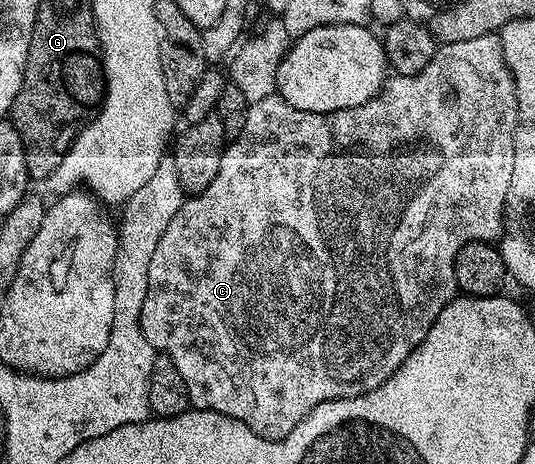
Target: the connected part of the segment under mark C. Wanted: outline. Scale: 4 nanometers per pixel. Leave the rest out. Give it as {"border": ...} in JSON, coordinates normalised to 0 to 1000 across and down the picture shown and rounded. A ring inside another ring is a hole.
{"border":[[[929,73],[895,78],[888,86],[834,91],[819,97],[806,138],[798,138],[798,147],[791,147],[791,155],[783,155],[776,164],[729,166],[703,207],[686,216],[686,224],[671,224],[665,233],[628,237],[617,246],[566,241],[559,233],[536,224],[536,216],[529,216],[516,198],[492,216],[471,222],[462,241],[462,267],[454,267],[454,284],[421,317],[417,345],[409,351],[409,373],[404,375],[402,388],[394,388],[394,397],[387,397],[387,405],[379,405],[379,414],[348,425],[335,457],[327,457],[327,474],[320,474],[320,483],[312,483],[312,500],[305,500],[305,517],[297,517],[297,526],[290,526],[290,552],[282,552],[282,586],[275,586],[275,647],[267,647],[267,672],[264,675],[267,724],[275,724],[275,741],[282,741],[295,765],[316,772],[327,784],[327,793],[335,793],[335,810],[342,810],[342,828],[350,828],[355,877],[364,884],[393,884],[394,888],[409,888],[417,897],[443,901],[454,914],[462,914],[462,922],[469,922],[469,931],[508,953],[520,953],[523,944],[535,944],[551,922],[551,914],[566,907],[596,871],[617,866],[628,858],[662,858],[716,830],[742,800],[746,784],[753,784],[753,776],[761,776],[761,767],[768,767],[768,759],[776,759],[781,741],[794,731],[806,698],[813,698],[821,672],[828,672],[828,664],[836,664],[836,655],[856,640],[858,627],[847,571],[858,534],[865,534],[865,526],[875,522],[927,524],[938,511],[940,498],[946,494],[946,489],[942,491],[944,433],[953,433],[955,427],[955,362],[963,356],[963,284],[968,269],[964,175],[959,170],[957,153],[951,151],[948,129],[942,125],[942,108]]]}

